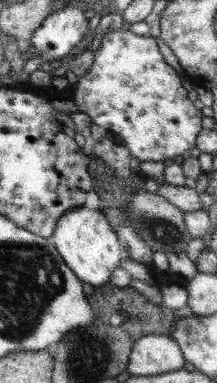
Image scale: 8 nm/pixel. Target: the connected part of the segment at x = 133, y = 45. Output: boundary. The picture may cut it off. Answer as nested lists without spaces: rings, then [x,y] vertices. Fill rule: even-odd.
[[[112,30],[102,36],[93,56],[90,69],[85,76],[78,78],[77,86],[69,90],[70,101],[75,105],[76,112],[85,113],[91,118],[92,124],[122,139],[131,157],[140,162],[163,163],[167,158],[179,160],[185,150],[194,148],[195,140],[201,132],[201,114],[187,98],[188,90],[181,86],[175,70],[163,62],[153,37],[135,36],[129,30]]]

